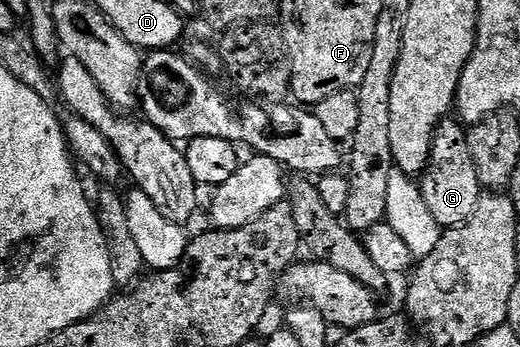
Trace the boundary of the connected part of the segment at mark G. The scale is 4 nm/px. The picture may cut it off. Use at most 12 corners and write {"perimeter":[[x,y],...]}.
{"perimeter":[[440,121],[420,176],[442,228],[476,213],[484,189],[467,128]]}

